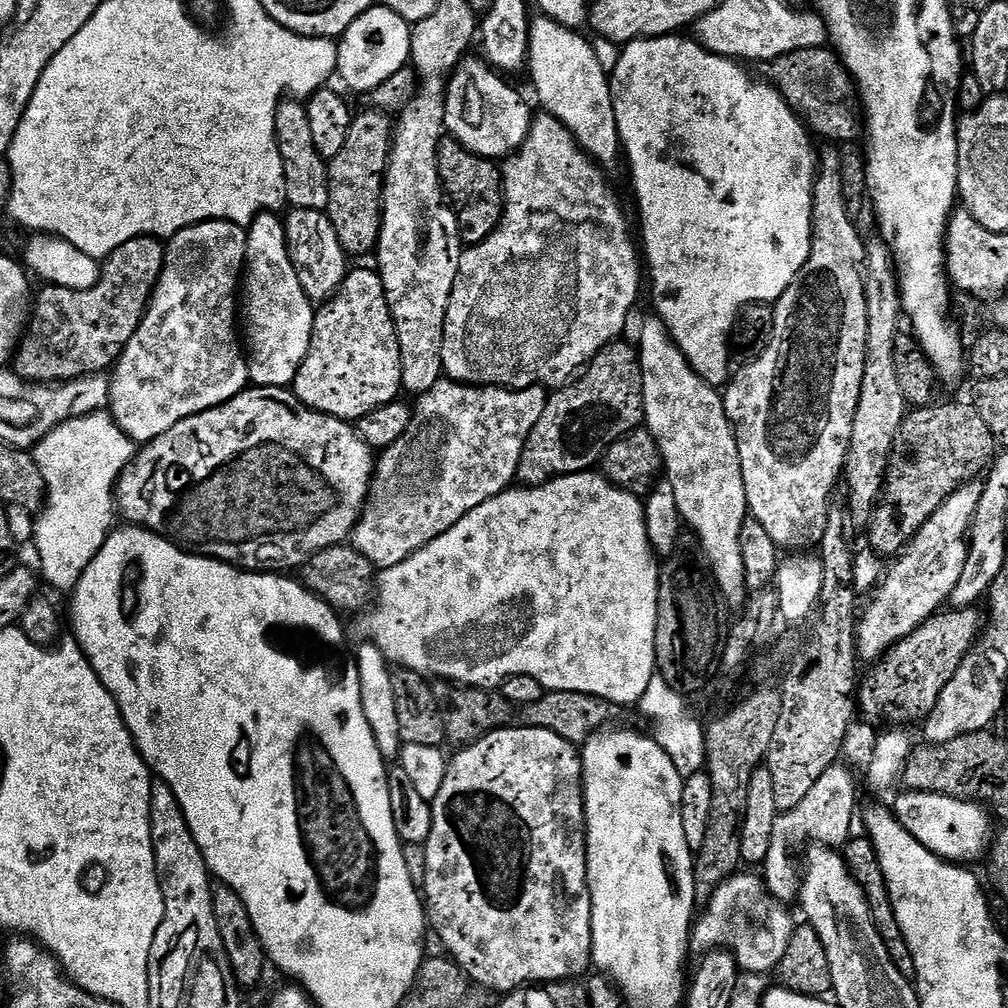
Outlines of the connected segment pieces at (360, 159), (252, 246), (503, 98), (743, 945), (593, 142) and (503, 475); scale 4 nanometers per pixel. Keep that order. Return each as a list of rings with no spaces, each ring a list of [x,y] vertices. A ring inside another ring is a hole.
[[[369,111],[353,119],[344,149],[327,165],[329,198],[326,215],[338,242],[352,258],[364,256],[370,250],[372,252],[381,239],[381,193],[394,143],[393,121],[388,121],[389,117],[383,111]]]
[[[272,212],[261,213],[249,225],[248,253],[252,259],[242,286],[242,330],[248,338],[248,375],[255,387],[278,388],[291,385],[312,341],[312,302],[302,290],[301,280],[288,251],[285,223]]]
[[[471,56],[465,59],[464,67],[480,103],[467,102],[462,94],[447,93],[443,127],[450,130],[449,135],[469,152],[486,160],[501,159],[520,148],[528,136],[532,113],[521,96],[498,76],[500,74],[491,65],[488,67],[478,57]]]
[[[733,874],[722,881],[708,897],[698,919],[690,928],[690,944],[700,954],[713,950],[731,952],[741,969],[748,972],[769,972],[780,963],[790,938],[794,921],[781,901],[772,896],[759,875]]]
[[[535,17],[529,23],[526,66],[543,109],[563,124],[579,147],[597,163],[610,164],[618,156],[618,126],[612,90],[595,50],[580,34],[556,20]]]
[[[446,382],[446,396],[444,396],[448,400],[446,410],[452,412],[452,416],[458,420],[458,422],[448,422],[450,424],[448,434],[452,432],[450,434],[452,444],[438,448],[438,440],[430,440],[430,438],[426,440],[414,438],[414,444],[412,439],[406,444],[399,439],[395,440],[390,448],[385,448],[379,453],[378,463],[374,468],[374,479],[371,481],[370,495],[364,505],[364,512],[360,515],[360,520],[350,536],[351,547],[365,556],[377,569],[389,568],[402,562],[407,556],[414,554],[446,530],[450,530],[450,526],[454,526],[467,512],[474,510],[482,502],[505,491],[516,480],[516,471],[520,465],[519,456],[524,452],[524,443],[527,442],[546,403],[545,389],[540,386],[535,387],[524,388],[521,392],[513,390],[510,394],[504,394],[504,386],[482,386],[482,394],[480,394],[480,386]],[[482,398],[484,398],[484,406],[488,404],[488,412],[492,410],[492,414],[486,416],[488,422],[492,422],[492,426],[488,426],[490,432],[486,434],[490,434],[492,438],[486,440],[484,450],[482,450],[482,442],[476,442],[478,454],[474,456],[472,444],[468,440],[468,436],[472,434],[470,418],[484,422],[484,416],[480,414]]]

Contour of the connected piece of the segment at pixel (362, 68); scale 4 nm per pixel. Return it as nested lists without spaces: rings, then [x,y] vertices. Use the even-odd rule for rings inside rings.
[[[385,6],[366,10],[339,37],[336,53],[339,79],[344,79],[356,92],[371,93],[409,63],[411,36],[410,24],[394,10]]]

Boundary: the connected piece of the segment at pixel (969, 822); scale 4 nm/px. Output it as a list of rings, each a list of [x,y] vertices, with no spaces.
[[[905,791],[902,795],[894,807],[896,819],[913,838],[941,860],[968,862],[964,860],[976,860],[983,852],[985,855],[989,851],[992,824],[988,821],[989,813],[979,803],[938,793]]]

